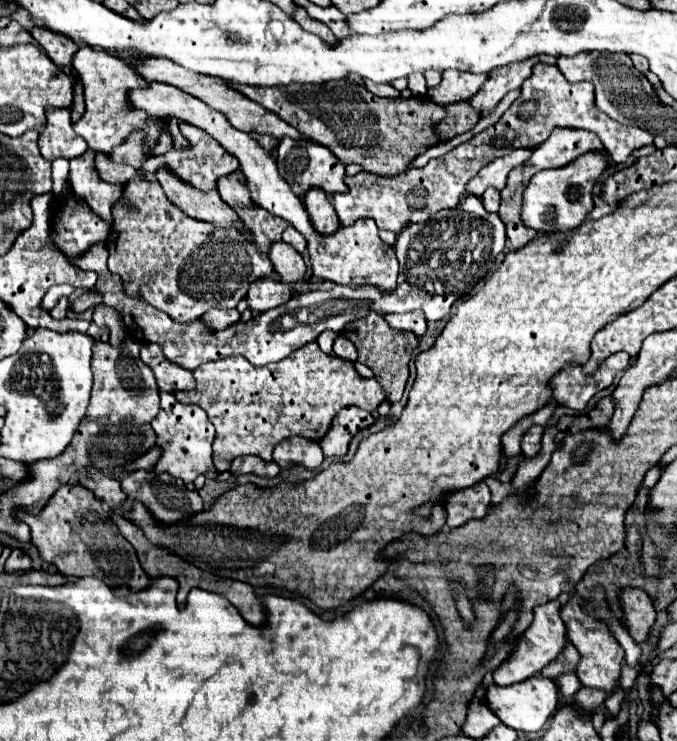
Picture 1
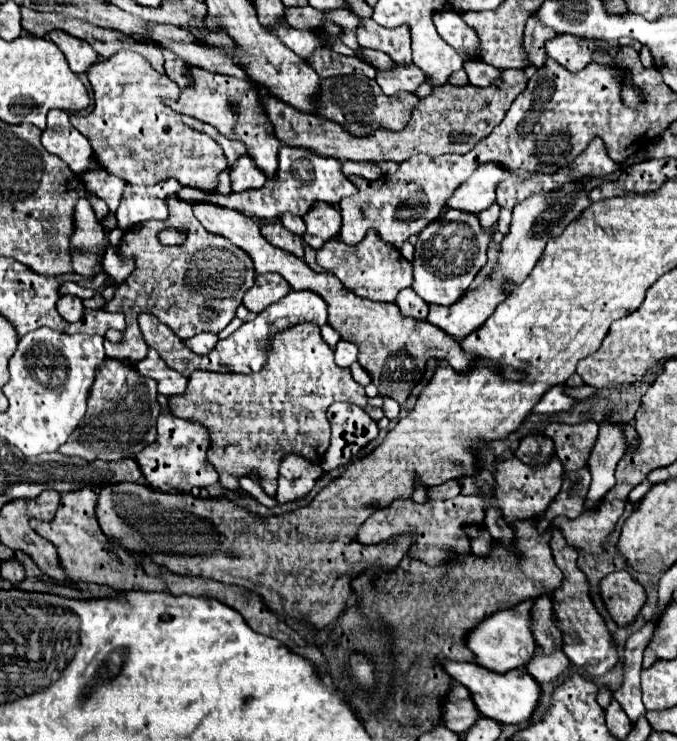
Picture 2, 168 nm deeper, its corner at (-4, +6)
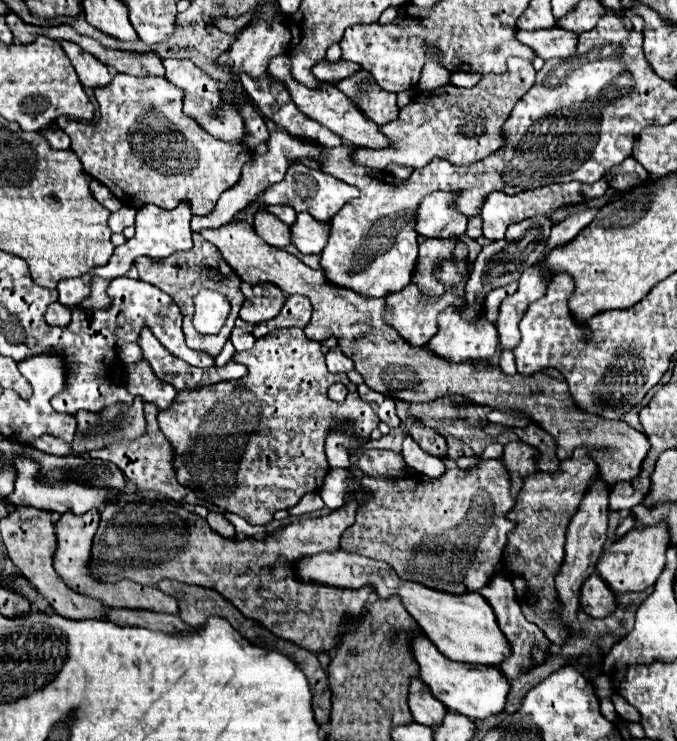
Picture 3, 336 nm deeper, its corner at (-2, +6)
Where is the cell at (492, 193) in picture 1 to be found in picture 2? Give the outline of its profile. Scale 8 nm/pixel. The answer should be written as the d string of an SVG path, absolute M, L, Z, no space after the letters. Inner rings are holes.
M491 204L487 210L479 212L479 222L483 228L493 228L497 218L499 218L499 206L497 204Z

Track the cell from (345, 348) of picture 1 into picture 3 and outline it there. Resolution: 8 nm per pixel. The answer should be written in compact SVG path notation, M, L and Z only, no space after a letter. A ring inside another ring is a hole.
M331 348L327 352L327 368L333 374L337 374L337 372L349 372L349 370L353 370L353 360L343 356L343 352L339 348Z

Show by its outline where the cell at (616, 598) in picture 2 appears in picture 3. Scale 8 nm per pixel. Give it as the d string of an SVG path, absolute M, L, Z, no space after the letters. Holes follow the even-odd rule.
M591 574L581 586L581 610L591 618L605 618L615 608L615 594L605 586L605 582L597 574Z

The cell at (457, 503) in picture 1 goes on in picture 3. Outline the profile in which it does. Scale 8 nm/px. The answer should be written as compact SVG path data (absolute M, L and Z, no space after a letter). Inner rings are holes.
M497 572L497 574L495 574L495 580L491 580L491 584L489 584L487 588L483 588L483 592L479 592L479 594L481 594L481 596L489 602L489 606L493 608L495 620L497 620L497 624L499 624L499 630L507 636L507 642L509 642L509 646L511 646L511 656L509 656L507 660L503 660L501 664L497 664L497 666L499 666L501 672L505 672L503 676L507 676L509 682L513 682L513 680L517 680L519 676L523 676L523 674L527 674L527 672L531 670L531 660L527 660L527 656L531 656L533 644L543 644L543 648L549 648L551 644L549 644L549 640L543 636L543 632L541 632L535 624L531 624L531 622L527 622L527 620L523 618L521 606L519 606L519 602L517 602L515 590L513 590L513 584L511 584L507 578L503 578L501 572Z

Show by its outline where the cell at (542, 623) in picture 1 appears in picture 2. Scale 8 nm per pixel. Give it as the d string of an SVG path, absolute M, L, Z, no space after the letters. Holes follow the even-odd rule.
M525 600L517 604L517 608L509 608L509 612L497 612L497 616L489 616L485 624L479 624L477 628L473 628L473 634L469 634L467 644L477 656L477 664L499 674L505 674L505 672L511 672L515 668L529 664L529 660L539 650L539 644L531 628L533 626L533 614L531 614L533 604L535 600Z

